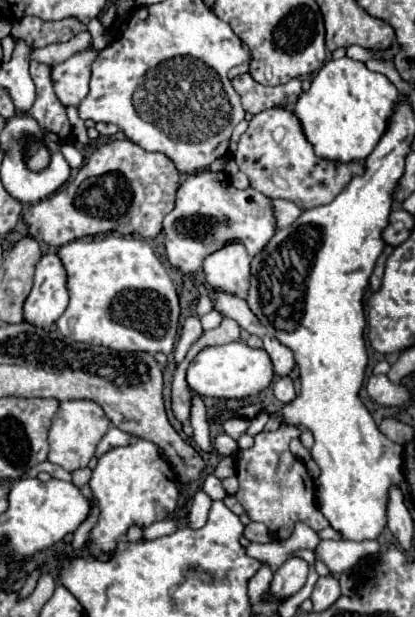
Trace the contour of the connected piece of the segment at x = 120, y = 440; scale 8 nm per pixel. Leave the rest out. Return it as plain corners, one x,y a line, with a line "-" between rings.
112,425
112,427
108,429
108,433
102,437
102,441
100,441
98,449
96,449
96,457
102,457
104,453
108,453
108,451
114,449
114,447
126,447
126,445
130,445
130,443
134,443
134,441
136,441
134,435
124,433
124,431
120,431
118,427

